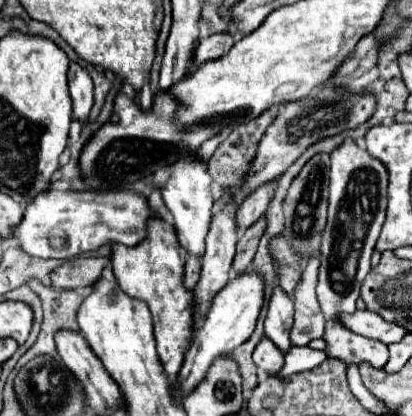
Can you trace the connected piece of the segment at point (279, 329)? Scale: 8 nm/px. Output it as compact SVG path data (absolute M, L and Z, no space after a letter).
M275 285L265 317L265 335L281 351L287 351L291 347L289 341L291 325L293 325L293 299L279 285Z

